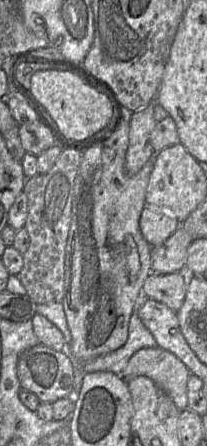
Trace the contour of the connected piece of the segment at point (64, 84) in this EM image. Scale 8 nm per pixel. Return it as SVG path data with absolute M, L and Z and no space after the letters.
M36 71L31 77L30 92L47 109L60 132L71 139L86 138L107 125L111 129L118 120L110 97L70 71Z

